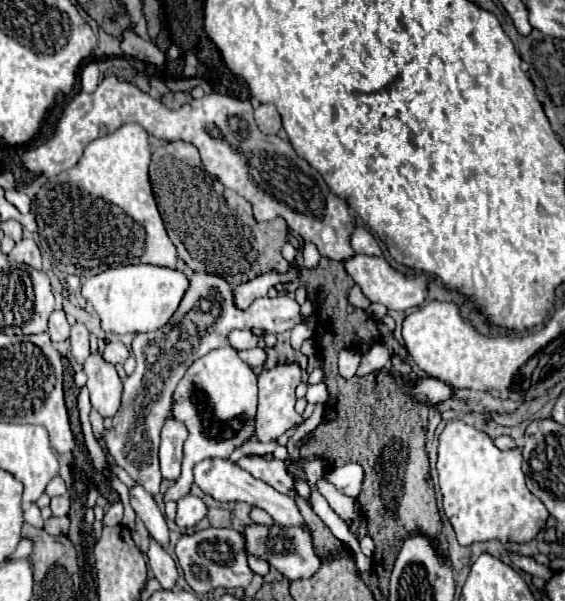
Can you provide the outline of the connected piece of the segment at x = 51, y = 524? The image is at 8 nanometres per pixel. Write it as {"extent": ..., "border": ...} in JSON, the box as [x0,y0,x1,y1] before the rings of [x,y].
{"extent":[44,516,70,536],"border":[[[52,516],[47,521],[45,521],[44,529],[49,534],[52,534],[52,536],[58,535],[58,534],[64,534],[66,535],[69,530],[70,525],[70,519],[69,516],[62,516],[62,517],[54,517]]]}

